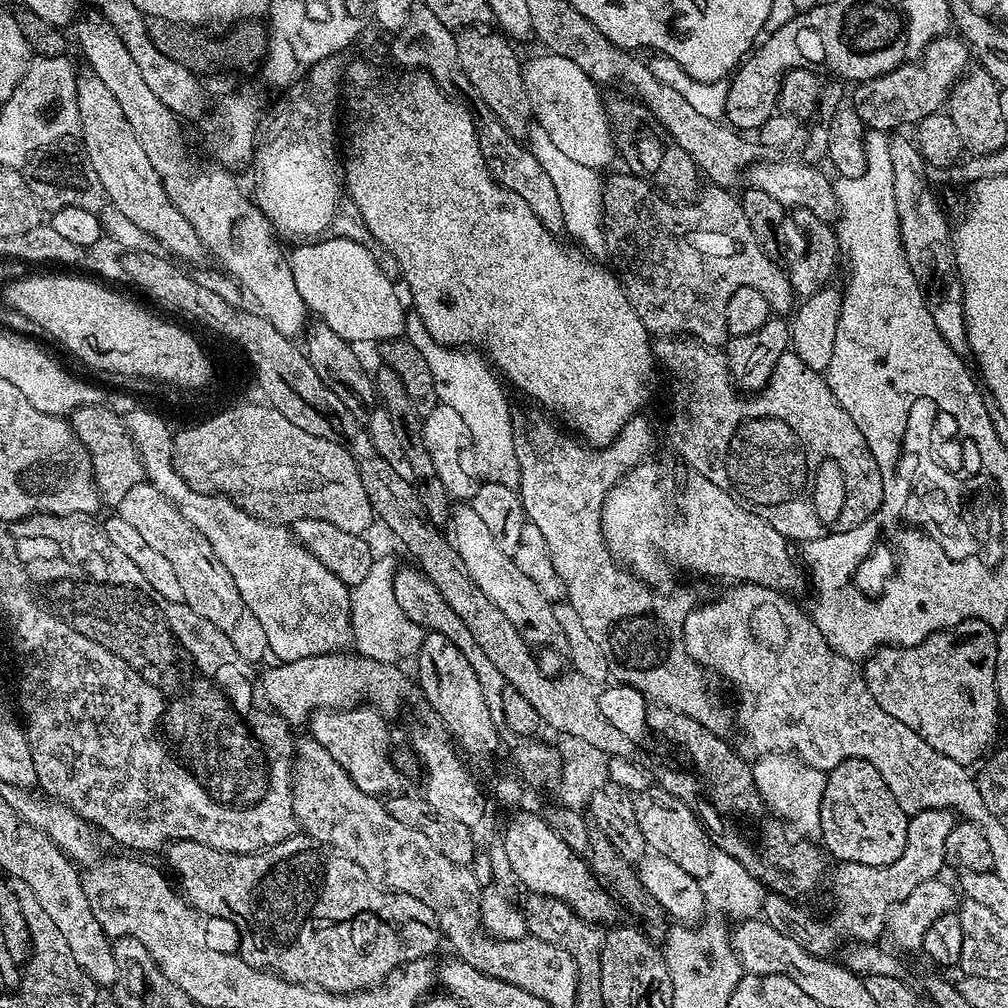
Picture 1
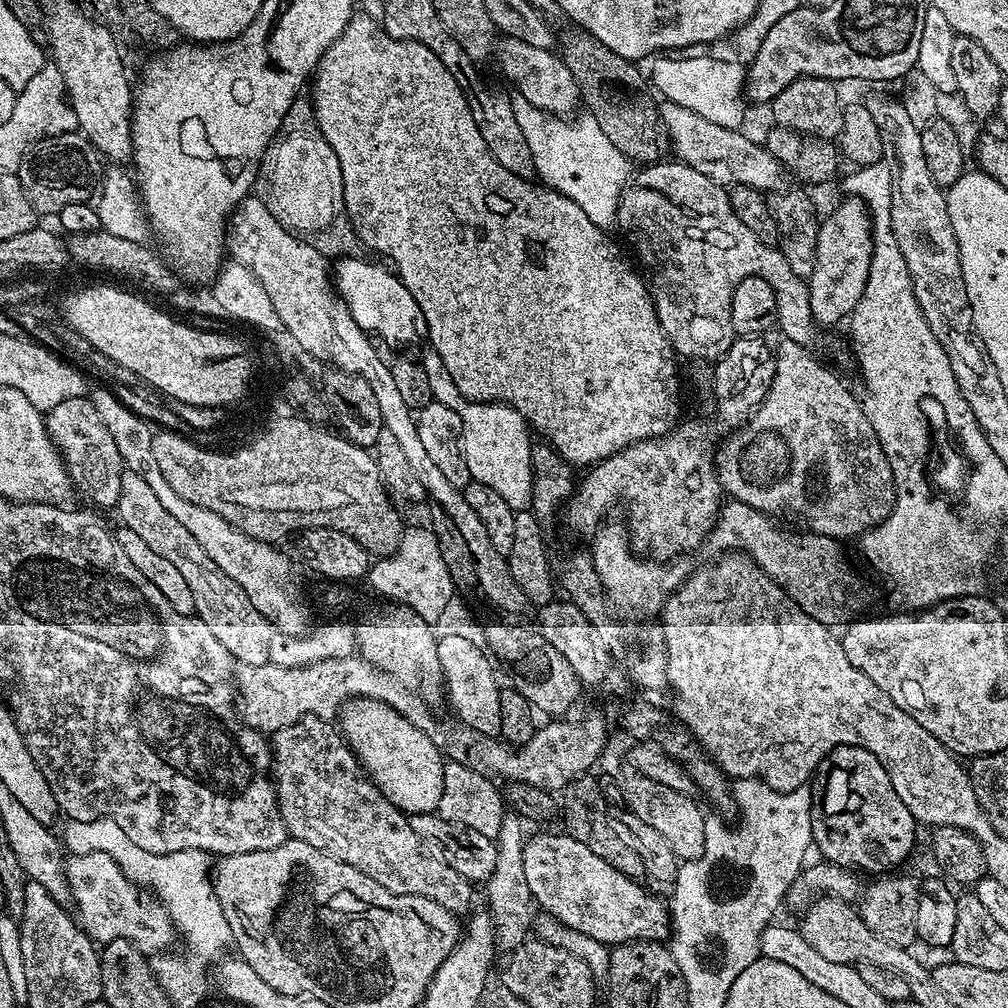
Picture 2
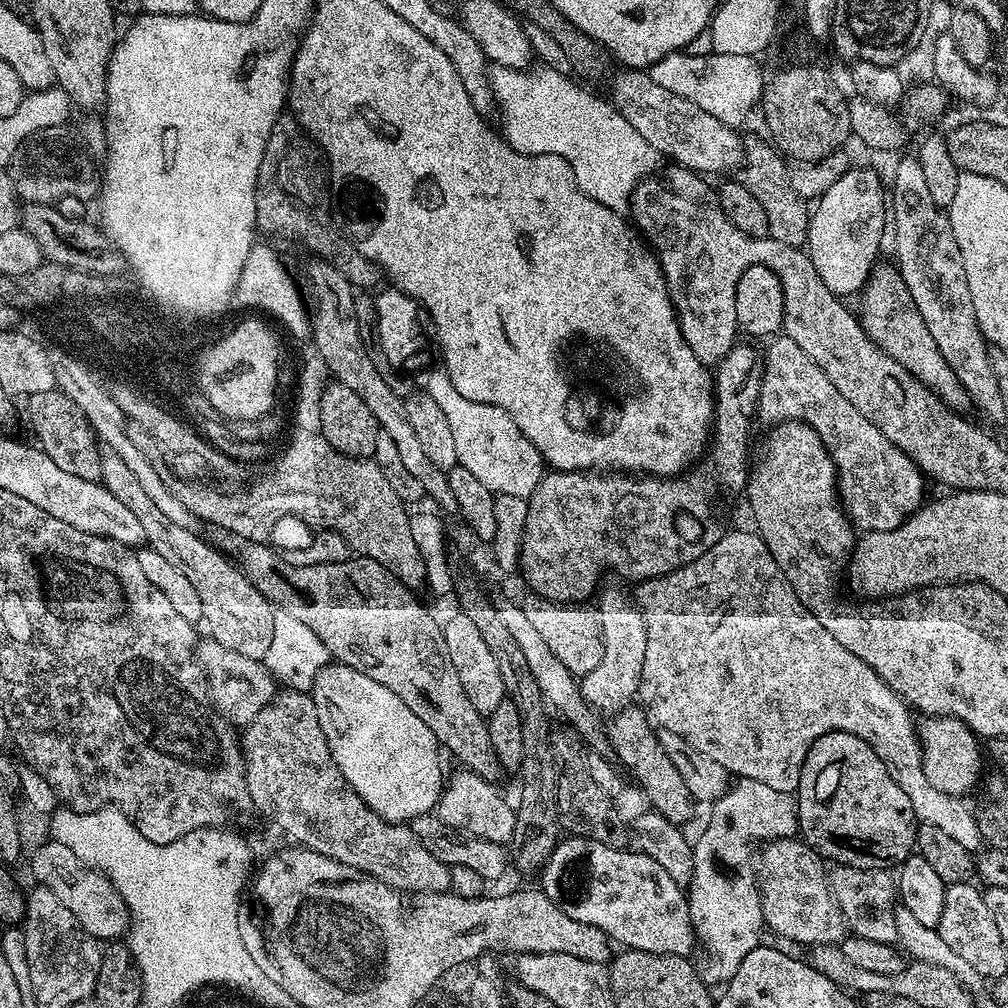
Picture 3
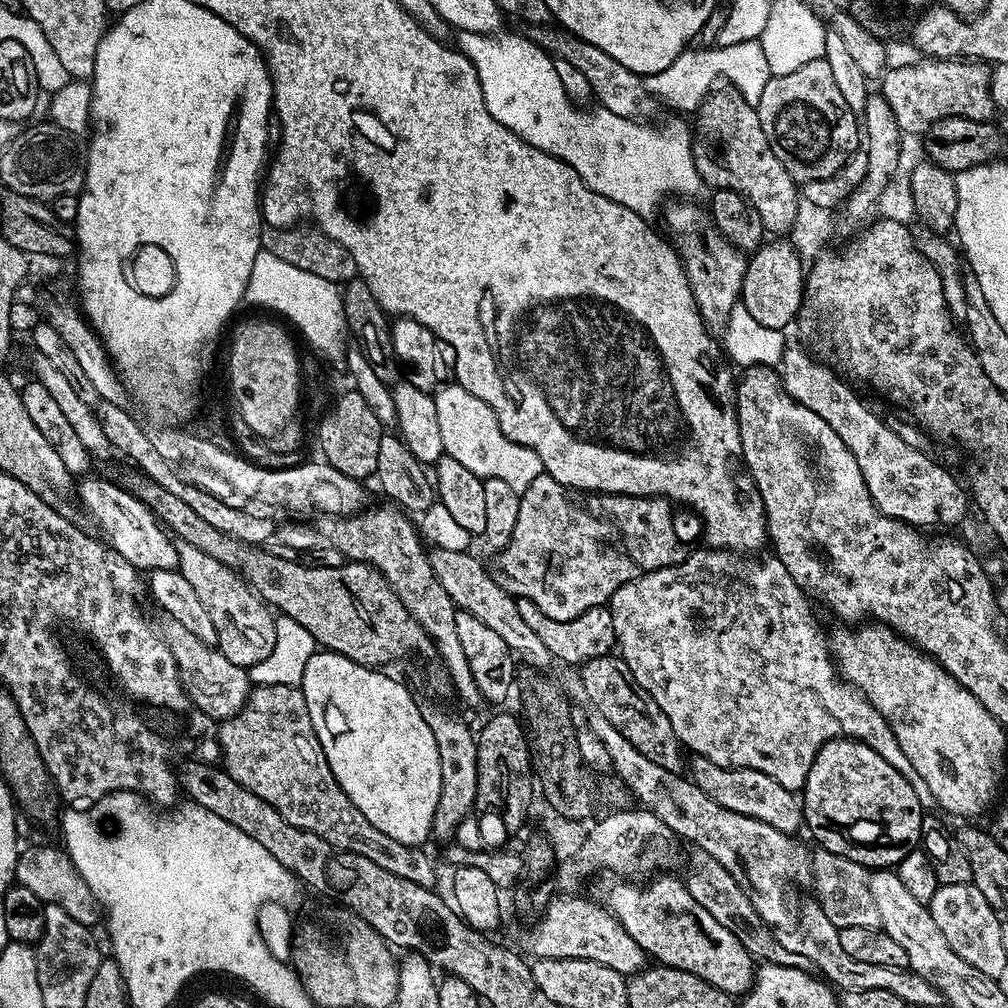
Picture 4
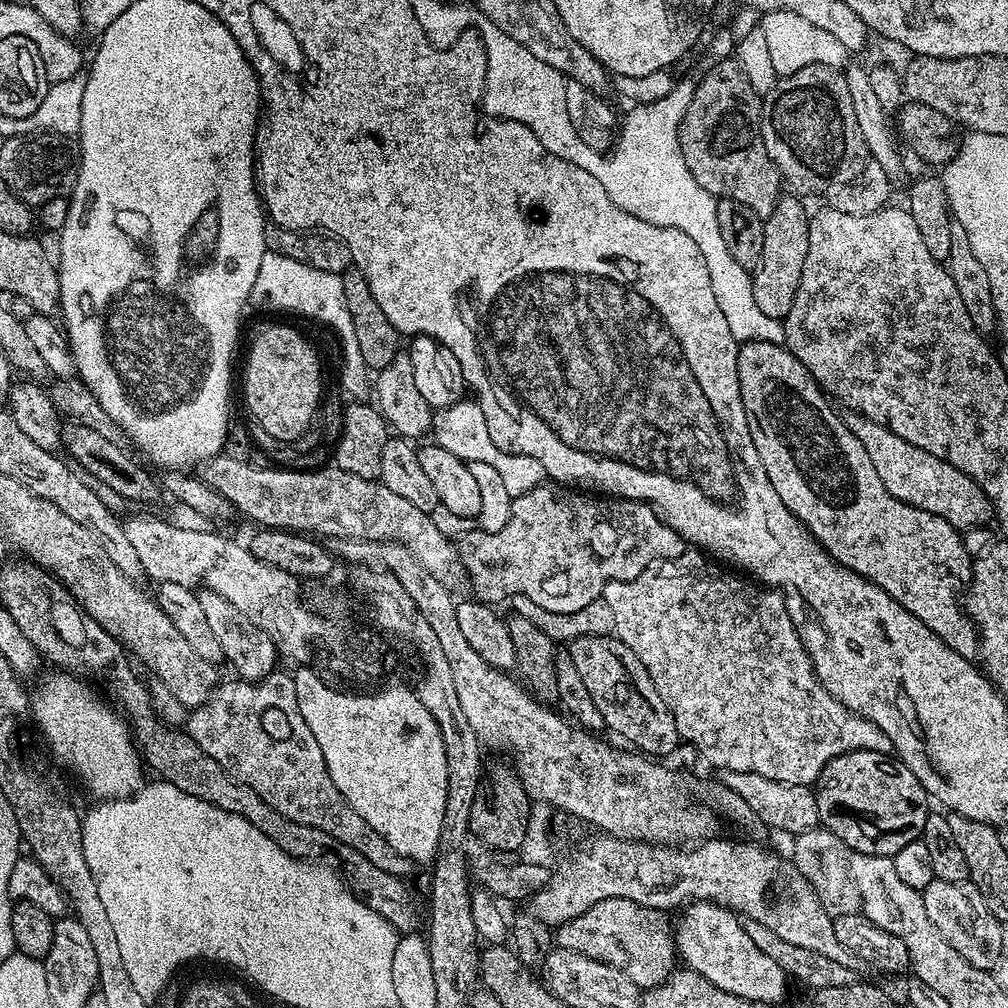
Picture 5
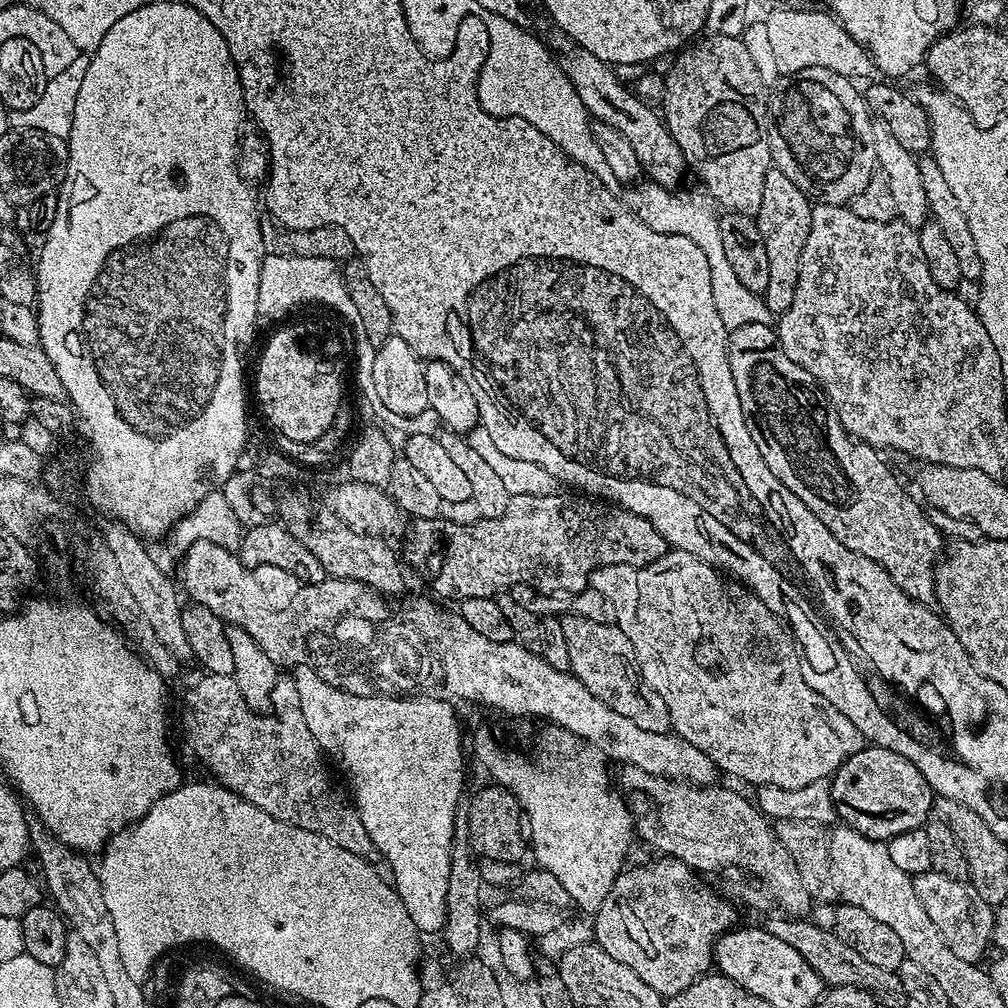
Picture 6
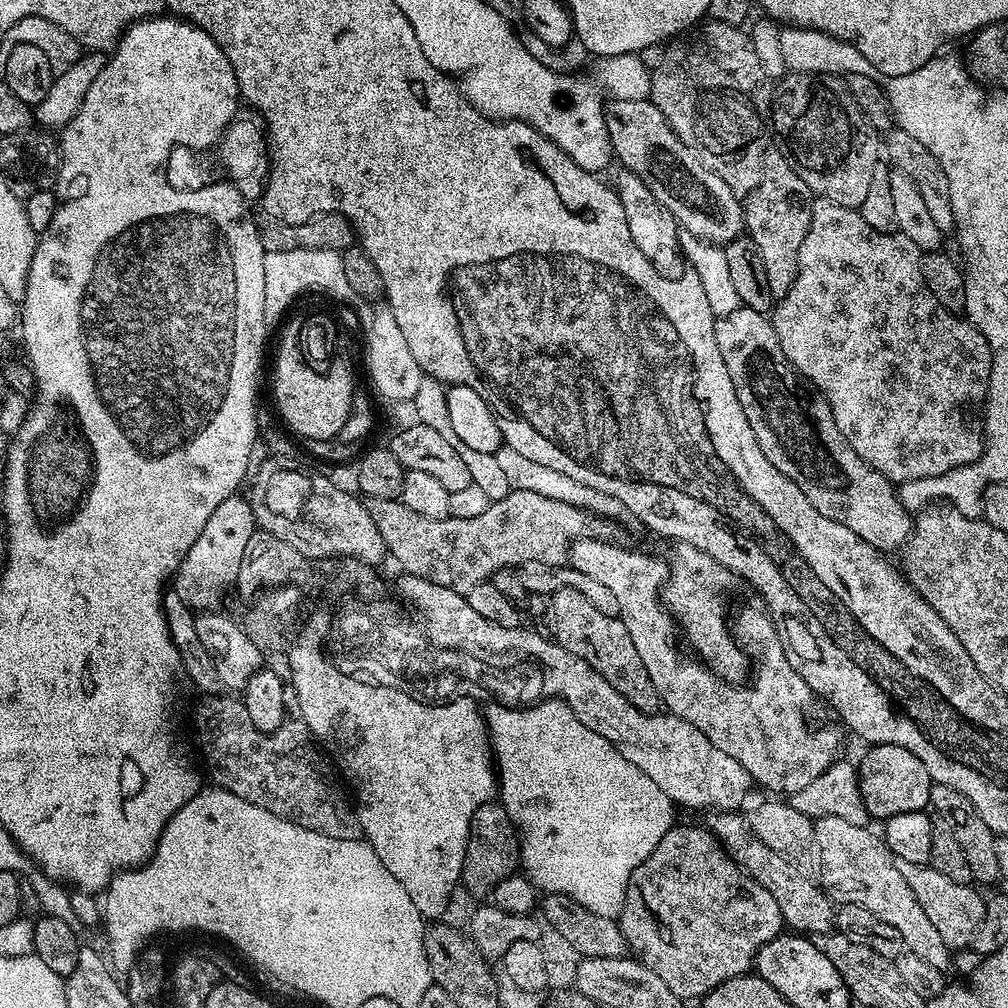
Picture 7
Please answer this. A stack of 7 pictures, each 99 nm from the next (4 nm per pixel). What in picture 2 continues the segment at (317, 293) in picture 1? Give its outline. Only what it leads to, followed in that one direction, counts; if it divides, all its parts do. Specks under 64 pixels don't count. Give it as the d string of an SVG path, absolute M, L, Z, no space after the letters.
M344 258L334 268L334 291L354 318L354 322L366 333L377 332L379 339L397 350L407 349L407 344L416 344L425 339L428 323L414 302L414 294L406 290L395 271L371 264L365 258Z

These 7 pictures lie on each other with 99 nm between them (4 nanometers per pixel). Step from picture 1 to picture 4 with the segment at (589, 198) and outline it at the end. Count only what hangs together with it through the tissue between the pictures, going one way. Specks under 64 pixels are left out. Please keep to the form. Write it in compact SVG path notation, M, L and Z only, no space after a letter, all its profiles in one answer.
M457 31L455 35L455 47L468 56L476 67L476 77L482 86L482 98L489 114L498 122L502 122L506 130L518 134L518 138L522 138L530 146L556 156L559 160L565 160L582 178L582 182L590 186L590 190L634 210L634 214L638 214L642 219L651 221L652 215L656 211L659 213L669 198L692 198L695 197L695 192L702 188L698 166L692 153L694 136L689 129L687 132L682 125L672 124L665 132L659 132L648 125L651 123L622 118L618 114L610 114L610 110L599 106L593 107L593 112L584 112L581 116L576 116L577 105L563 90L562 81L555 70L555 59L543 48L539 48L527 35L483 36L477 32L461 31Z

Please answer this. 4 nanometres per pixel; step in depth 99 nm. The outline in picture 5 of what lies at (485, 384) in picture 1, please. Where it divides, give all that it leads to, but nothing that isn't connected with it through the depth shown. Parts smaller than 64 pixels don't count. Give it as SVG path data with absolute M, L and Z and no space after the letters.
M465 398L448 408L439 409L434 416L434 440L446 450L450 450L450 454L454 454L459 460L468 464L486 462L486 466L494 466L494 470L498 470L498 475L506 485L507 492L513 498L545 483L546 477L542 466L534 458L504 452L498 446L494 446L494 438L490 438L490 430L486 430L486 414L482 414L475 399Z

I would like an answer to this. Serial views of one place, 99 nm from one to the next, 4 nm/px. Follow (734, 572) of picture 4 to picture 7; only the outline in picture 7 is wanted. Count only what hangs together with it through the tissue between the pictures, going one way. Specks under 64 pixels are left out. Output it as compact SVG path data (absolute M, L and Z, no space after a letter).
M587 538L576 540L572 544L572 548L568 552L568 564L574 570L578 570L582 574L594 578L594 582L602 582L602 586L606 586L606 590L610 590L610 594L614 594L614 598L618 602L618 610L620 611L620 621L626 626L626 634L630 634L630 639L634 642L634 650L638 650L638 658L642 658L642 666L646 666L646 674L650 674L650 682L654 686L654 690L658 690L660 695L660 703L671 715L682 718L682 722L690 722L690 726L694 726L694 730L702 730L702 734L706 734L706 738L710 738L710 742L714 742L714 746L718 746L718 750L722 750L725 754L730 754L730 758L734 758L734 762L738 762L738 766L742 766L752 775L753 781L757 785L761 784L764 788L769 788L772 794L791 794L802 790L802 786L807 786L809 782L814 782L814 778L818 778L818 774L822 774L822 770L826 770L841 755L840 752L840 732L839 727L836 728L820 728L815 732L808 725L808 707L814 703L812 691L808 688L806 682L802 682L802 678L798 674L798 670L794 670L794 666L790 666L790 658L786 658L786 650L782 650L782 642L778 638L778 630L775 622L763 607L744 608L736 616L736 632L734 628L734 639L741 648L744 649L750 664L750 680L752 676L752 684L749 682L729 682L720 679L707 664L697 662L695 659L684 660L684 656L680 653L680 648L676 645L677 633L674 631L674 621L668 609L665 608L662 599L662 589L664 579L668 577L667 559L651 556L648 552L631 552L628 548L619 548L619 543L609 542L606 540L589 540Z

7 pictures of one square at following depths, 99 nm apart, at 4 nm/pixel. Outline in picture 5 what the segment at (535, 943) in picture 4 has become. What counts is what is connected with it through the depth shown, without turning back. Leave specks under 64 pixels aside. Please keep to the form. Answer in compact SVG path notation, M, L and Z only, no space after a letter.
M606 898L586 914L559 925L554 932L557 945L578 954L586 954L604 964L614 966L630 978L637 988L647 990L658 986L678 968L678 953L670 924L654 908L642 908L626 898Z

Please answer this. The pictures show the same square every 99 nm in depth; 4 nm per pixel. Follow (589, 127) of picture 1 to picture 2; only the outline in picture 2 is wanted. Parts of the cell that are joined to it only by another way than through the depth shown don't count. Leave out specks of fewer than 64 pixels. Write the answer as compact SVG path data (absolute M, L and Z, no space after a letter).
M501 35L494 49L495 55L500 55L500 68L510 83L516 84L515 91L538 110L551 112L552 115L563 117L575 104L581 103L580 86L576 83L574 74L564 65L563 60L553 49L530 46L518 38Z

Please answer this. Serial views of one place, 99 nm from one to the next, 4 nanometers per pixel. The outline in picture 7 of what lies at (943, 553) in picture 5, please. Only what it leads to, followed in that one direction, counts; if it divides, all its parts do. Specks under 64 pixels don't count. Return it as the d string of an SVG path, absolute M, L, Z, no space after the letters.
M742 306L738 310L733 310L732 313L717 319L714 326L714 338L718 342L718 354L722 354L722 362L726 362L726 370L730 370L730 382L734 382L738 402L742 402L746 422L750 422L750 430L754 430L754 438L758 442L762 454L766 454L766 458L770 458L770 462L774 462L774 466L778 466L778 470L782 474L786 474L786 478L790 478L790 482L794 482L794 486L798 486L798 490L802 490L802 494L806 494L806 498L810 498L814 510L826 514L826 518L830 518L834 522L842 522L842 526L846 526L846 530L854 530L854 534L858 534L858 538L870 542L870 546L874 546L879 552L892 554L895 548L896 551L903 549L904 545L908 543L908 537L912 534L914 516L901 502L897 485L887 480L878 470L874 470L874 466L867 464L854 450L854 446L850 446L850 442L846 442L842 430L838 430L838 426L834 422L834 414L828 403L825 402L824 397L806 383L804 377L792 367L792 363L786 358L786 354L782 354L782 346L778 346L778 334L774 330L771 319L763 312L750 310Z

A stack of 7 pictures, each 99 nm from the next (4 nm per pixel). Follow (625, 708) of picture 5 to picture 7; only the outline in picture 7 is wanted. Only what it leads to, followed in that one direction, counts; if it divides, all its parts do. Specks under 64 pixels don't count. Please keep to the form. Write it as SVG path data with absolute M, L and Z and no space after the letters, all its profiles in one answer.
M563 588L551 593L550 597L554 606L553 637L556 643L598 670L598 674L602 674L602 678L606 678L606 682L610 682L610 686L621 692L635 708L659 713L662 705L658 690L654 690L650 674L646 674L646 666L642 666L642 658L638 658L638 650L634 650L634 642L630 634L626 634L626 626L619 616L602 614L586 594L573 588Z

